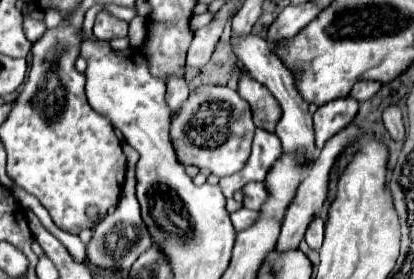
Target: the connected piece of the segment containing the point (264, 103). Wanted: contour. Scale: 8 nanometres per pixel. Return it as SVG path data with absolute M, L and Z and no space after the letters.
M242 74L238 84L238 94L250 104L254 124L268 132L274 132L282 116L282 110L278 100L268 92L268 88L264 88L260 82L250 80L246 74Z

